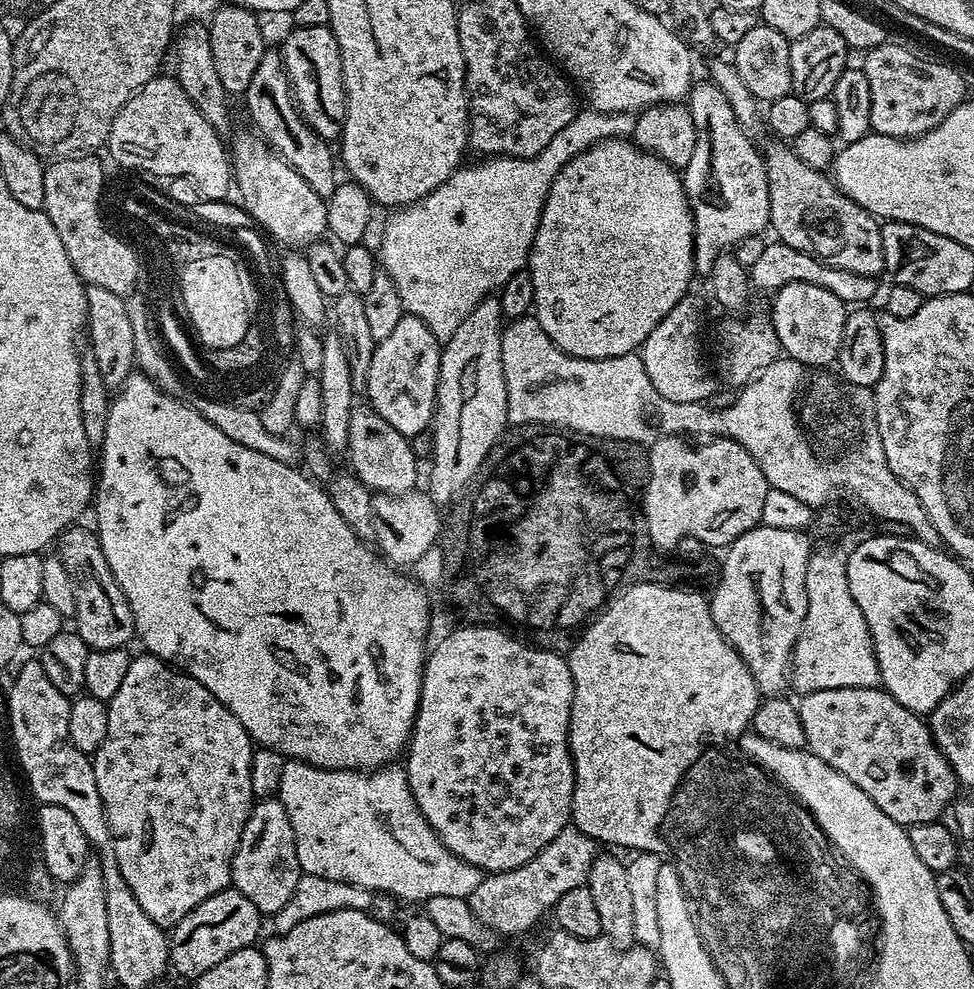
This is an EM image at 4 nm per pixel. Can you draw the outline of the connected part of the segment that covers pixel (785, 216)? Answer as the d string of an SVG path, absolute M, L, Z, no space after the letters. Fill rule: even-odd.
M780 142L772 143L776 144L770 145L768 149L765 147L762 155L770 194L768 223L771 231L776 231L775 239L832 267L872 277L881 275L884 272L881 221L871 216L862 206L858 206L858 202L850 199L831 175L814 170L814 166L806 166L806 162L802 162L802 158L798 158L798 154L794 154L791 147Z

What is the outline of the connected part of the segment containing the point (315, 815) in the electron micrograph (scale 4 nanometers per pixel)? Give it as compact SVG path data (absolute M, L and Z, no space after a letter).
M288 760L285 763L278 798L282 806L286 806L290 826L294 826L296 857L301 873L352 883L368 888L373 894L388 893L400 902L423 902L438 896L467 900L474 890L478 890L478 882L482 882L486 874L481 868L454 855L440 841L438 834L434 834L414 802L407 771L403 767L396 767L353 770L316 768L301 760Z

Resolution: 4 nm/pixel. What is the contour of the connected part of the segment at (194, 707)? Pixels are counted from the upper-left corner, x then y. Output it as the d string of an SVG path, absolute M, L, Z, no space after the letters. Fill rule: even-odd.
M139 655L132 656L130 670L126 670L126 679L122 686L118 686L118 694L114 694L114 698L107 701L110 726L106 726L106 738L100 749L91 757L91 762L94 782L98 782L98 794L104 803L104 813L110 826L111 845L114 858L118 858L118 870L122 870L126 886L130 886L134 898L138 898L138 906L142 906L142 910L146 910L146 914L154 918L159 928L171 930L178 922L182 922L182 918L186 918L186 914L190 914L190 910L194 910L199 904L206 902L206 898L231 885L232 859L238 850L242 830L250 818L254 803L250 786L250 762L254 741L242 726L242 722L238 722L238 718L234 718L234 714L230 714L230 710L226 710L226 706L222 706L222 702L218 702L218 698L214 698L214 694L210 694L210 690L202 686L202 682L198 682L181 669L173 668L171 664L159 660L156 656Z

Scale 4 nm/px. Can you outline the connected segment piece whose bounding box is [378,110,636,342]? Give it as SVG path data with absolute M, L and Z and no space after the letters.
M577 111L572 121L561 132L554 134L550 146L546 146L546 150L538 155L530 158L493 156L481 159L481 164L472 164L469 168L461 166L453 176L446 178L446 182L442 182L442 186L438 186L438 190L389 215L392 217L380 236L379 263L383 271L390 274L402 298L405 313L422 318L422 322L430 326L430 334L434 334L434 338L446 341L462 322L466 322L466 318L460 318L461 283L480 284L482 294L476 298L478 303L500 290L508 279L526 268L548 191L554 178L558 178L562 166L598 142L631 137L636 125L635 115L627 112L587 111Z

